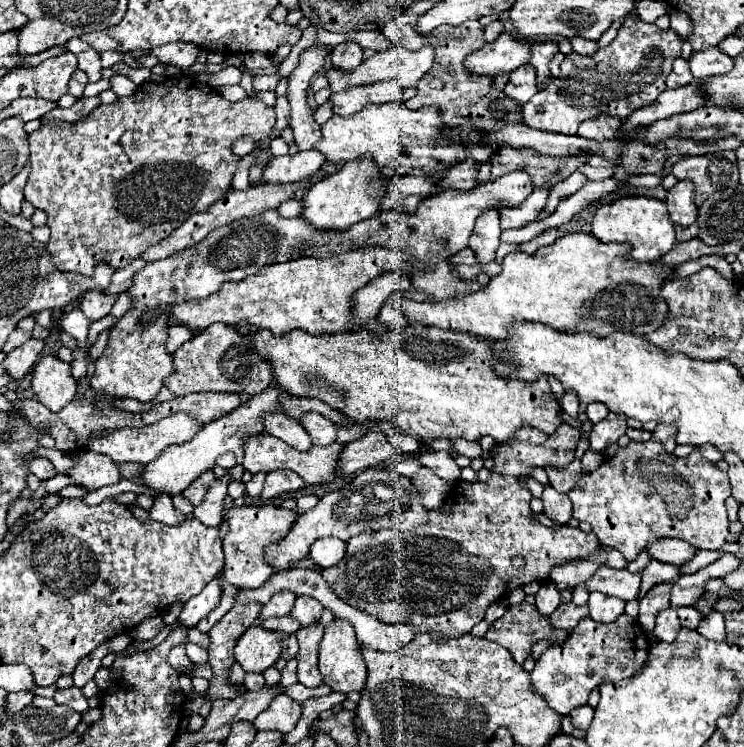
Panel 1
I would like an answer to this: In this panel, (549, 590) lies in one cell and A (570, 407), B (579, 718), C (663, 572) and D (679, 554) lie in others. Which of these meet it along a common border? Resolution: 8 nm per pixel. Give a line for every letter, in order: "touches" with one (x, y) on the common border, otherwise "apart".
A: apart
B: apart
C: apart
D: apart

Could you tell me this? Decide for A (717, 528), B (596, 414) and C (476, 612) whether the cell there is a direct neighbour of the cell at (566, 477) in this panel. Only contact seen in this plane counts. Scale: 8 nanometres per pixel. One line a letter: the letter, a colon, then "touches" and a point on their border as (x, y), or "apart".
A: touches (576, 483)
B: apart
C: touches (560, 469)

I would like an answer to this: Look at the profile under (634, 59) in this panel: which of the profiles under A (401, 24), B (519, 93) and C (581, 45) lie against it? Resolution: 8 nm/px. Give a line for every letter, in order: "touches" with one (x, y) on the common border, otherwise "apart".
A: touches (522, 114)
B: touches (532, 96)
C: touches (585, 54)

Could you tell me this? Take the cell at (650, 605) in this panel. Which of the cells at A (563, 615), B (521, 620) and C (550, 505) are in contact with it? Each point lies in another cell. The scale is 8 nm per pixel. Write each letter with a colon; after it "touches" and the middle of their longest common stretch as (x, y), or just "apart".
A: apart
B: apart
C: apart

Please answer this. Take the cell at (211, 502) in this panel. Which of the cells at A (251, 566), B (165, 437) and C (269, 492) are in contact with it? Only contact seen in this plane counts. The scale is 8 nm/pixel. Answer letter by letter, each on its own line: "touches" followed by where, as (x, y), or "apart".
A: touches (222, 514)
B: apart
C: apart

